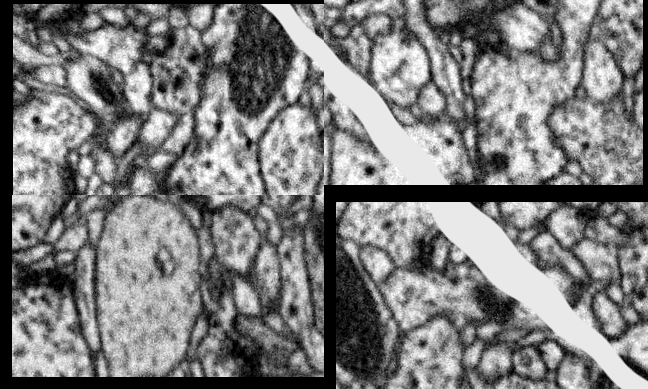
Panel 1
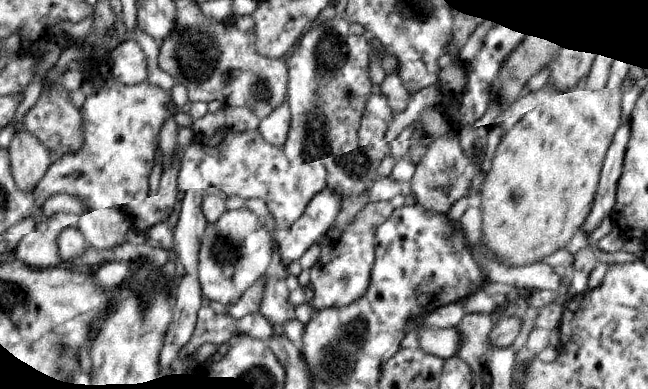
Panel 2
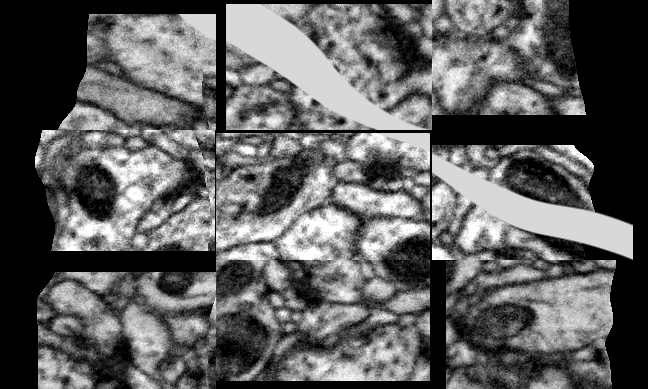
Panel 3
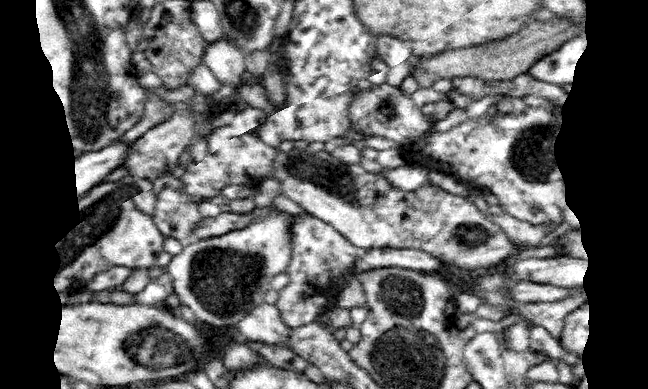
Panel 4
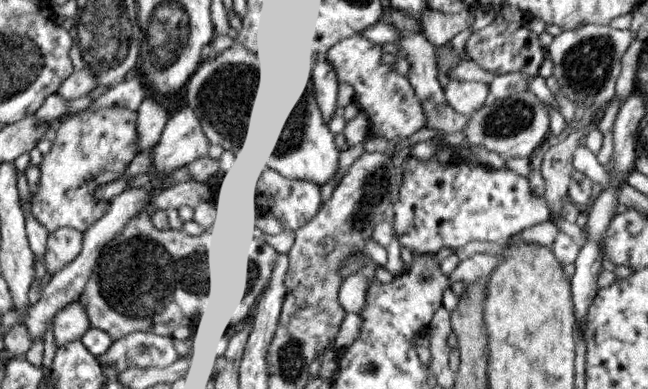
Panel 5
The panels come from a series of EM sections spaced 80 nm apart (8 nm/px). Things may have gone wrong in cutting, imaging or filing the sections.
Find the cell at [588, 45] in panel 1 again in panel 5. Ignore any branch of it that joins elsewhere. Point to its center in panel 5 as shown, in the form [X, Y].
[20, 138]

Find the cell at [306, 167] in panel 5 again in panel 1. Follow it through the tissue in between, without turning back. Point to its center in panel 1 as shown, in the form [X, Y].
[400, 68]

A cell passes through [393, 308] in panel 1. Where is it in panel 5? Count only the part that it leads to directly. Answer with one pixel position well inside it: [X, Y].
[151, 279]

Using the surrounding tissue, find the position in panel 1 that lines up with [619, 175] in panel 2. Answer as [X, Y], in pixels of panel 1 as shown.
[79, 325]

